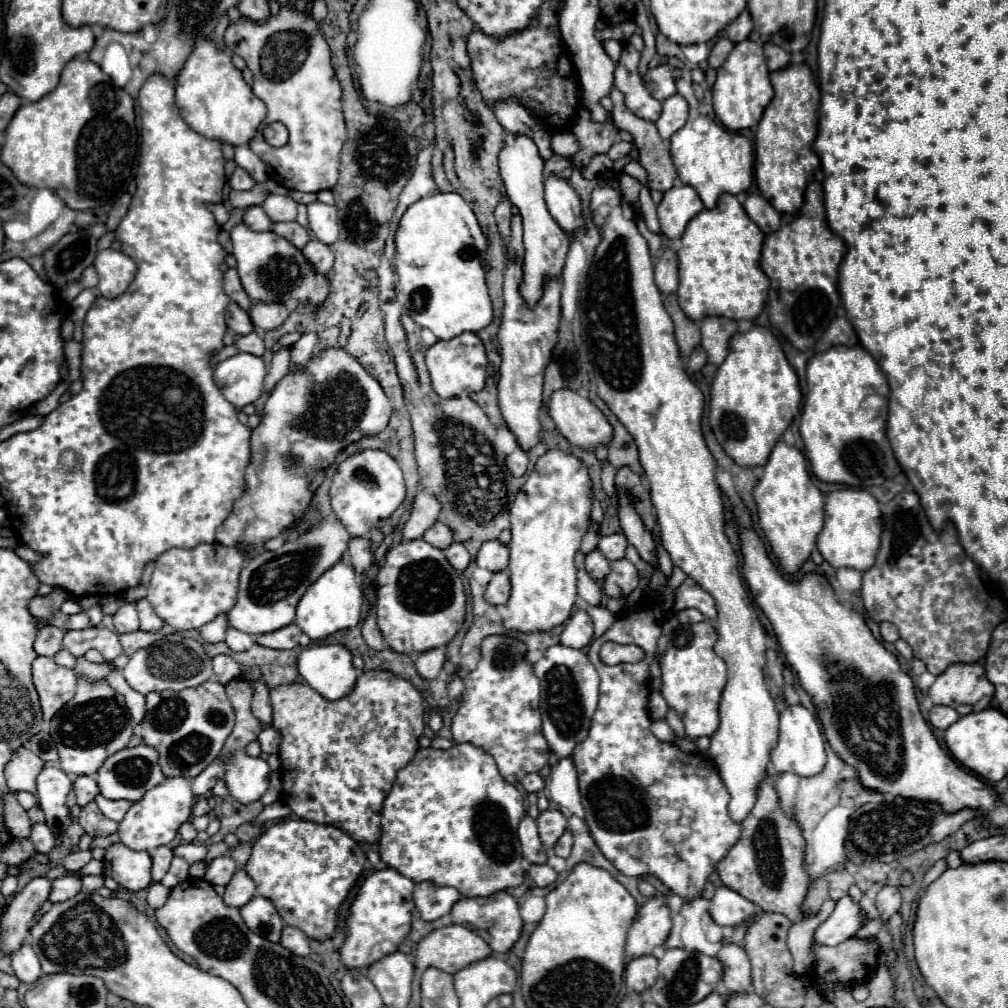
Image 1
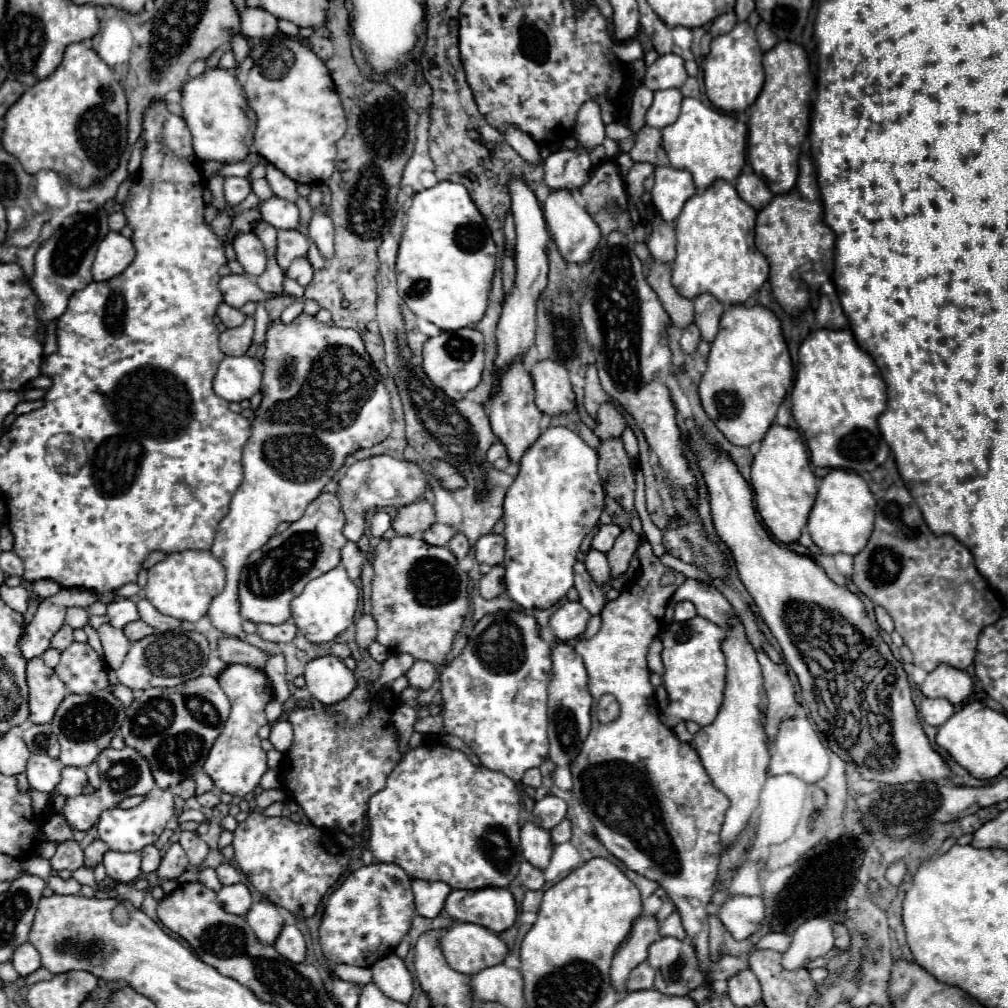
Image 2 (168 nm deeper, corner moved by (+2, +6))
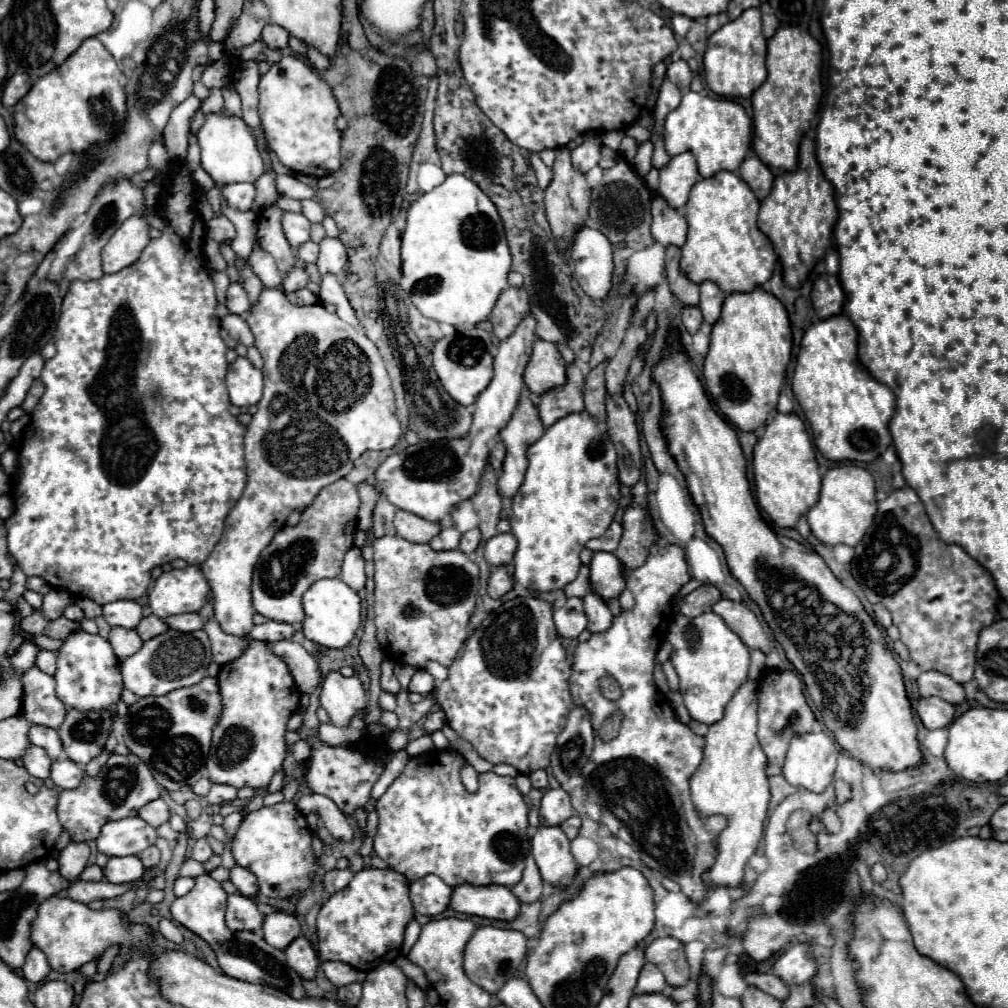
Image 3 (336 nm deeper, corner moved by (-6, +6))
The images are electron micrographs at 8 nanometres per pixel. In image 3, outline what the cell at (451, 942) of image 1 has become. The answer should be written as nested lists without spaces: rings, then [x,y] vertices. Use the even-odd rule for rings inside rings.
[[[481,926],[465,946],[463,968],[471,982],[475,982],[489,994],[497,994],[499,988],[503,988],[503,984],[511,976],[515,976],[525,954],[527,954],[527,936],[523,932],[495,928],[495,926]]]

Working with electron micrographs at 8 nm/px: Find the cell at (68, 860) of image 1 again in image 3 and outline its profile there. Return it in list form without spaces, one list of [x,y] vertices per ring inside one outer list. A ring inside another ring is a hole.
[[[71,842],[65,850],[61,850],[59,856],[59,874],[73,882],[79,878],[79,874],[83,872],[83,868],[87,866],[89,860],[89,846],[85,842]]]

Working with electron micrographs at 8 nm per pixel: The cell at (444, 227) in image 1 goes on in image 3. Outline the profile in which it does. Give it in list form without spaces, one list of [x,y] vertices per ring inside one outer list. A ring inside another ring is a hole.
[[[451,174],[433,190],[421,194],[407,208],[407,226],[401,244],[403,278],[401,288],[407,292],[417,310],[437,322],[445,324],[479,324],[489,320],[491,310],[503,290],[509,288],[507,274],[511,270],[511,252],[507,246],[501,216],[495,204],[481,188],[463,174]]]

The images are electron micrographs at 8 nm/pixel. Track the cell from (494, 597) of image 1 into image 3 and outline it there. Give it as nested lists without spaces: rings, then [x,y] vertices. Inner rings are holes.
[[[497,566],[491,572],[489,584],[487,584],[487,594],[491,598],[501,598],[513,588],[513,566]]]

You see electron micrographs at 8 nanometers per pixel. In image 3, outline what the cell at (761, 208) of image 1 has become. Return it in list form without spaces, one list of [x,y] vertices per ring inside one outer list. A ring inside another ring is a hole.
[[[749,156],[743,160],[743,164],[739,166],[739,176],[751,186],[751,190],[755,192],[755,196],[759,200],[763,200],[773,186],[773,172],[769,170],[769,166],[765,166],[757,156]]]

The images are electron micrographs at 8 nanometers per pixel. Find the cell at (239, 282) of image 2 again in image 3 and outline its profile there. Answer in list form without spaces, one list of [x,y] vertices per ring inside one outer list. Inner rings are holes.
[[[231,284],[229,290],[227,290],[227,302],[225,302],[227,310],[231,314],[245,314],[249,312],[251,304],[249,304],[249,298],[247,298],[247,292],[243,290],[241,284]]]

